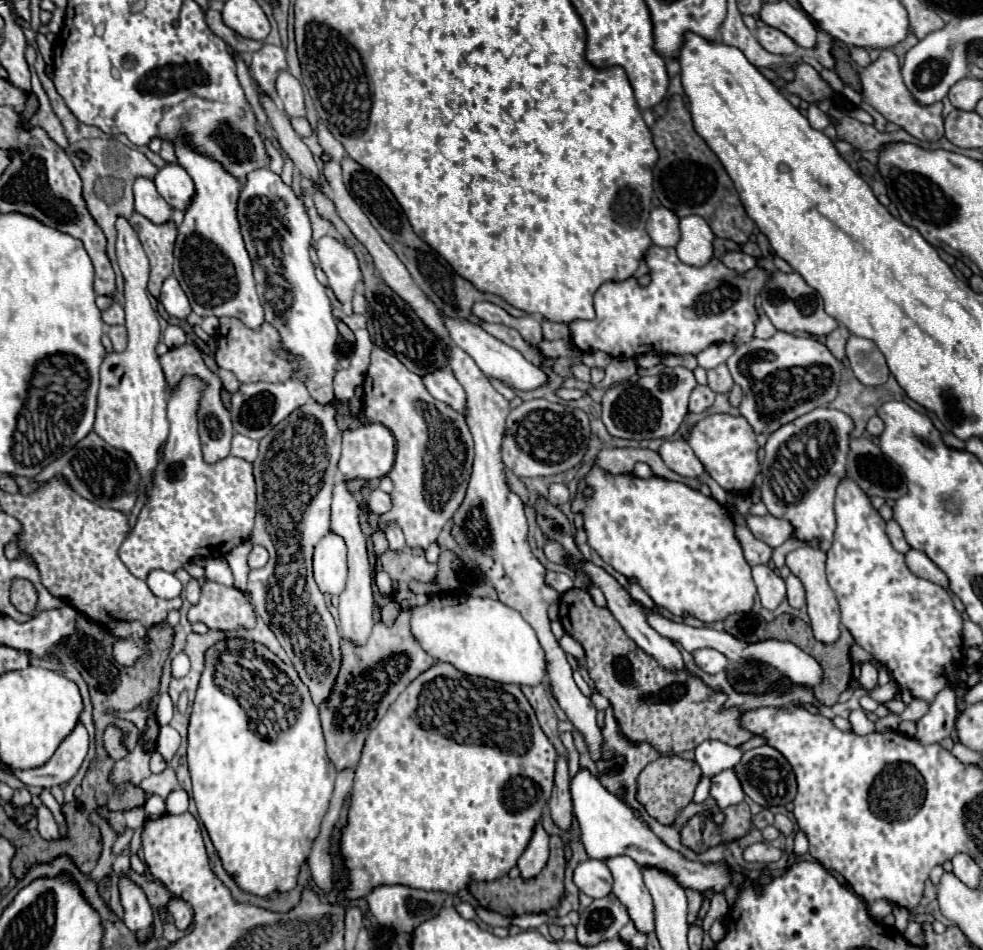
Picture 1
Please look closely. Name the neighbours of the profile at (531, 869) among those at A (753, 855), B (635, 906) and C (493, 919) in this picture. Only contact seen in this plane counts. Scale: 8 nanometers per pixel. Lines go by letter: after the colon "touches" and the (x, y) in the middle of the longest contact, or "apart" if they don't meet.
A: apart
B: apart
C: apart

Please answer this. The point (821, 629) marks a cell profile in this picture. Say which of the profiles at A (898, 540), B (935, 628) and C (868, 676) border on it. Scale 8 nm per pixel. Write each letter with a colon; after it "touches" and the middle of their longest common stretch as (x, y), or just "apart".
A: apart
B: touches (832, 589)
C: apart

